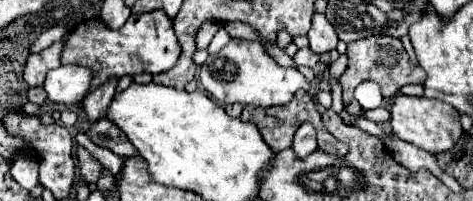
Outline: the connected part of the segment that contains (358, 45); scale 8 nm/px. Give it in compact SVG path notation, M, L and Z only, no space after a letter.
M372 35L372 37L366 37L366 39L358 39L358 41L348 45L346 55L348 55L348 69L340 77L344 105L350 105L350 101L354 99L354 89L362 81L376 81L380 85L382 97L390 99L398 93L400 87L404 87L408 83L424 83L424 79L426 79L426 73L418 65L410 63L408 53L404 51L402 43L396 37Z

